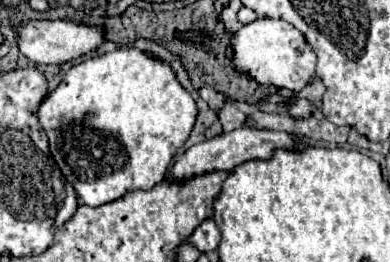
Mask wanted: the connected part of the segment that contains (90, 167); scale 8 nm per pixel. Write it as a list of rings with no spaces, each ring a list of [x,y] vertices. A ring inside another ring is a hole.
[[[127,48],[73,66],[61,84],[45,96],[37,116],[49,136],[51,156],[67,182],[73,184],[79,202],[101,206],[115,202],[133,190],[151,190],[165,178],[173,156],[191,134],[197,104],[189,92],[181,88],[167,64],[149,58],[137,48]]]

